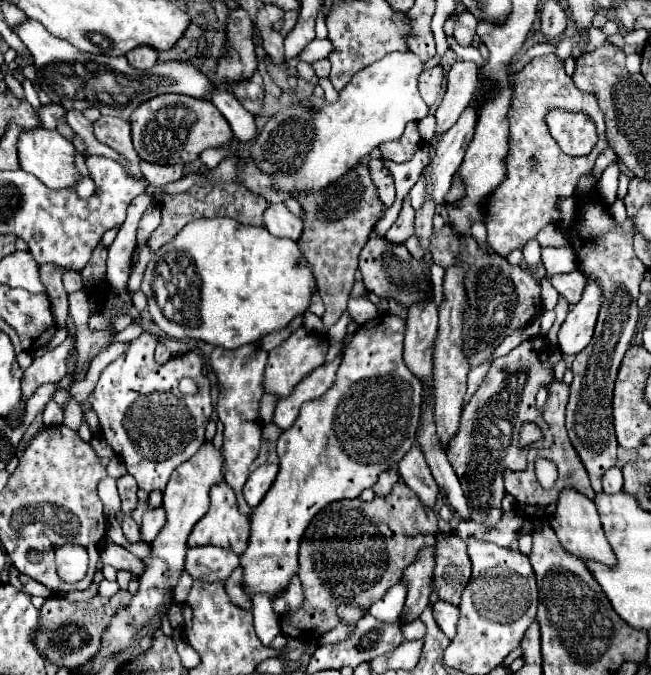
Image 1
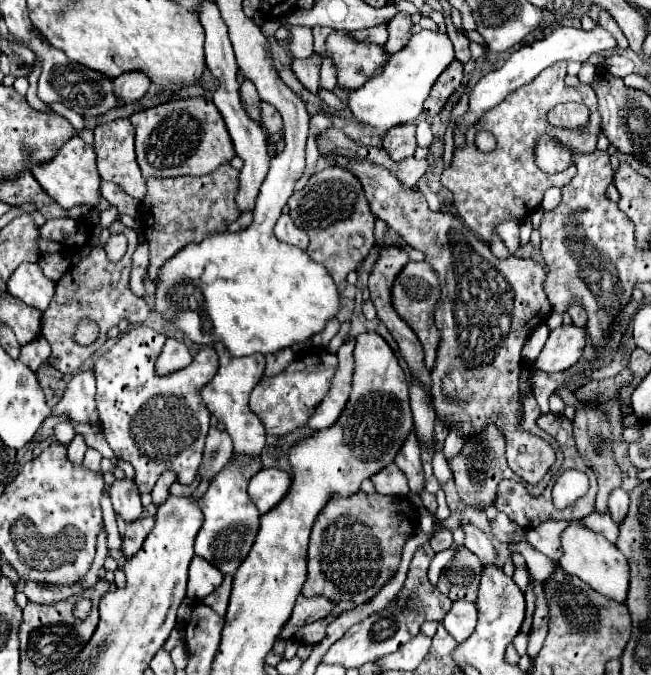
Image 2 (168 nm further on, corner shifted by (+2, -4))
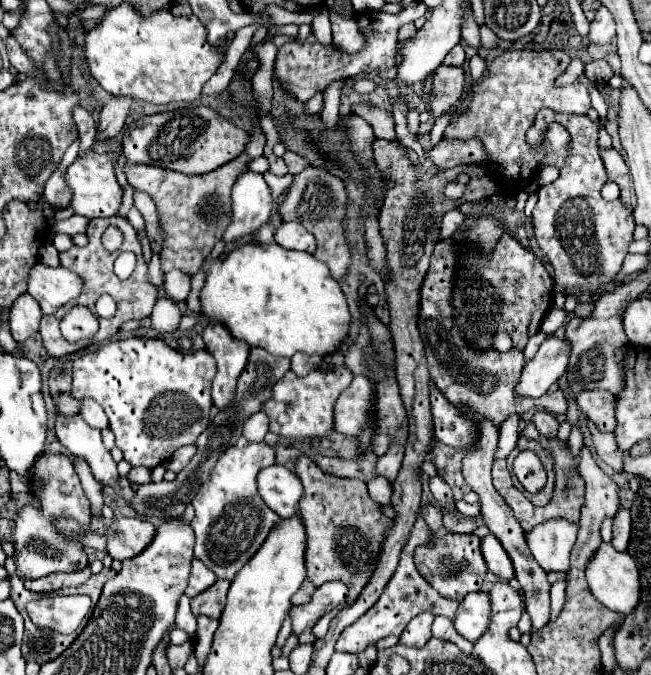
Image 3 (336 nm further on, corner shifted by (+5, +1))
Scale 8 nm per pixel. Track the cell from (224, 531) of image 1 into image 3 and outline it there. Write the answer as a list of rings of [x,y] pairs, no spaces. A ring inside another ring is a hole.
[[[240,438],[218,458],[210,480],[198,490],[192,500],[192,506],[196,510],[196,516],[192,520],[192,528],[196,534],[194,556],[202,560],[218,578],[232,580],[236,572],[260,548],[270,528],[280,522],[280,516],[276,516],[276,512],[272,512],[256,492],[256,474],[270,464],[274,464],[272,446]]]

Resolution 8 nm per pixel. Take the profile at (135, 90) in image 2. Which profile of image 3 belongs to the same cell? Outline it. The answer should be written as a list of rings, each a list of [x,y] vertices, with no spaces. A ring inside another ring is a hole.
[[[112,96],[104,106],[102,106],[102,114],[100,114],[100,126],[98,126],[98,140],[110,140],[114,138],[128,116],[132,98],[128,96]]]

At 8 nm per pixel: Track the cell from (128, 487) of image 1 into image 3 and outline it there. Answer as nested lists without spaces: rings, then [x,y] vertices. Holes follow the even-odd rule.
[[[58,416],[56,438],[66,450],[70,450],[70,454],[86,458],[94,478],[100,484],[114,488],[116,492],[120,490],[120,474],[116,470],[116,462],[112,460],[110,452],[102,446],[100,430],[88,426],[80,416],[74,418]]]

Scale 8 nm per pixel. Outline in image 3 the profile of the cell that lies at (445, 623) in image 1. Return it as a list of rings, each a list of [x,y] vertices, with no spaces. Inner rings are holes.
[[[472,592],[460,600],[460,612],[456,612],[454,628],[466,640],[476,642],[490,624],[490,600],[486,592]]]

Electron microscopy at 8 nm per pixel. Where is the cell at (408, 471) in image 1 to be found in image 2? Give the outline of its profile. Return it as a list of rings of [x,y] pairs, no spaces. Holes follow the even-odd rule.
[[[411,433],[405,443],[399,449],[399,455],[395,457],[395,465],[407,475],[409,487],[415,493],[423,491],[423,469],[421,469],[421,457],[419,457],[419,439],[415,433]]]

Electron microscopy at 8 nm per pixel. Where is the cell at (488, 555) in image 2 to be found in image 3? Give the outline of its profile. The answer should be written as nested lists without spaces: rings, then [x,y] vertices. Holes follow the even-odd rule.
[[[486,534],[484,538],[480,538],[480,550],[482,550],[482,556],[488,564],[488,568],[502,580],[510,580],[514,576],[512,572],[512,562],[508,558],[508,554],[504,552],[502,544],[496,540],[496,536],[492,534]]]

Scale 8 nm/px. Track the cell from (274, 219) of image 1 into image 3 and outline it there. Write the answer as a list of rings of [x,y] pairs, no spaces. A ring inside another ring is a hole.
[[[282,222],[280,228],[274,234],[274,240],[290,250],[306,250],[306,252],[314,252],[316,248],[316,240],[314,236],[304,230],[304,226],[300,226],[298,222]]]

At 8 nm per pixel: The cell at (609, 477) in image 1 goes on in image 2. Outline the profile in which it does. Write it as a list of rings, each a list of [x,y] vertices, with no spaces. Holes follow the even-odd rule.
[[[615,489],[609,495],[609,513],[617,525],[623,523],[623,519],[627,517],[627,511],[629,511],[629,495],[623,489]]]

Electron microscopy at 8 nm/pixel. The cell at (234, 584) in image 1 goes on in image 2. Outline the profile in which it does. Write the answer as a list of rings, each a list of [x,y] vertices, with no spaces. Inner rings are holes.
[[[225,575],[223,577],[223,583],[219,585],[219,589],[215,589],[215,593],[211,593],[211,595],[207,595],[205,599],[203,599],[203,603],[205,605],[209,605],[215,613],[219,613],[221,617],[225,615],[225,611],[227,611],[227,605],[229,605],[229,593],[231,593],[231,575]]]

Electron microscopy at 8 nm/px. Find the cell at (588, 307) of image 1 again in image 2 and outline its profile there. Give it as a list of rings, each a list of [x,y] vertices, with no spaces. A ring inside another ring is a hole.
[[[561,325],[551,331],[541,355],[535,361],[535,369],[545,373],[559,373],[573,367],[585,349],[585,331],[575,325]]]

